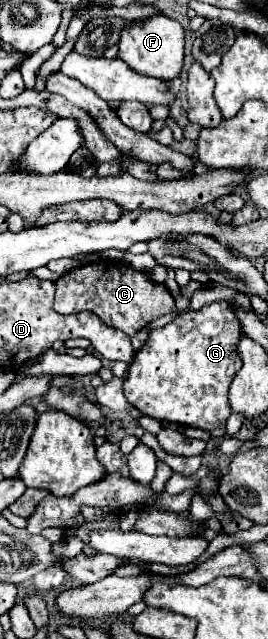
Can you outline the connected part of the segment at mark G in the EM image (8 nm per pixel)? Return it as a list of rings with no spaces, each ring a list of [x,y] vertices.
[[[216,301],[200,311],[186,311],[162,329],[154,329],[146,343],[136,351],[136,357],[128,369],[128,379],[124,381],[126,399],[142,413],[160,421],[178,423],[184,427],[204,429],[212,437],[226,435],[228,419],[228,389],[238,373],[242,361],[236,351],[240,341],[240,323],[226,301]]]

